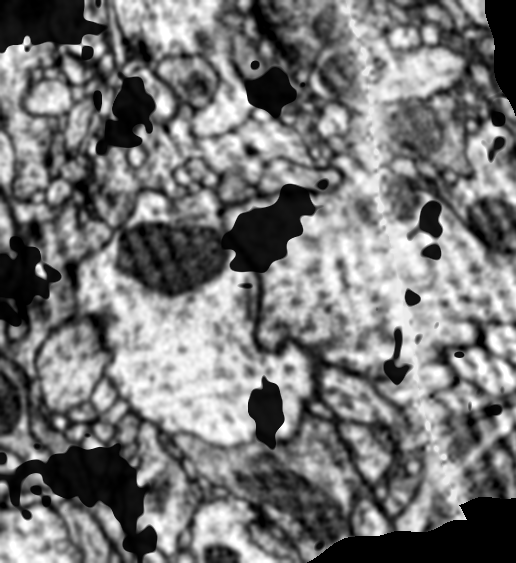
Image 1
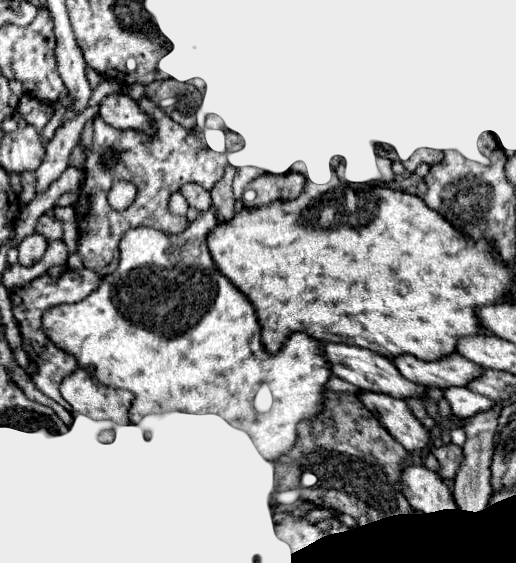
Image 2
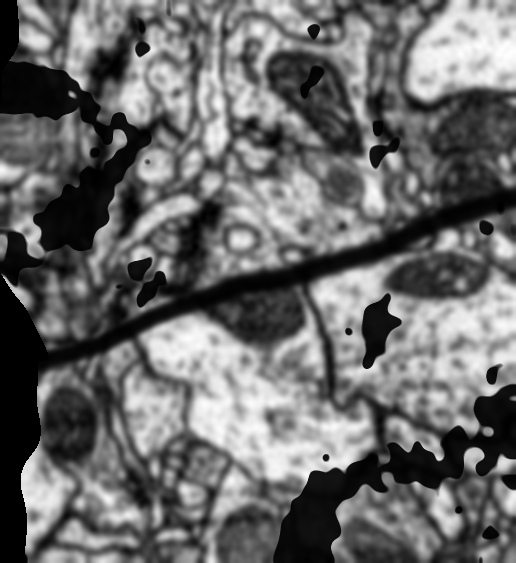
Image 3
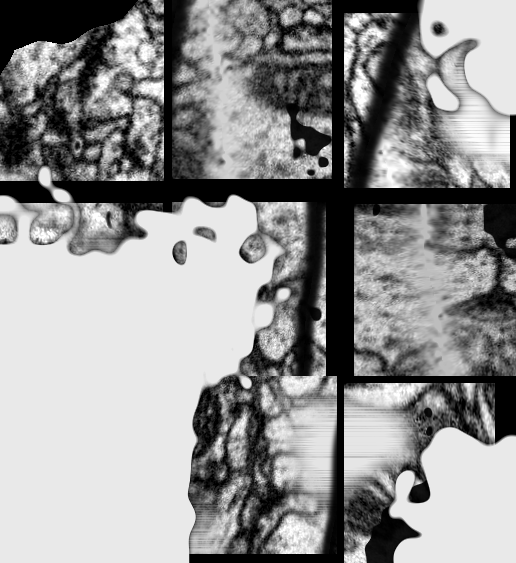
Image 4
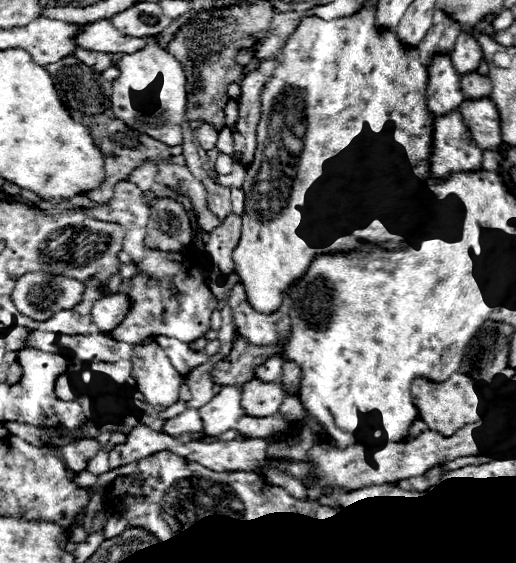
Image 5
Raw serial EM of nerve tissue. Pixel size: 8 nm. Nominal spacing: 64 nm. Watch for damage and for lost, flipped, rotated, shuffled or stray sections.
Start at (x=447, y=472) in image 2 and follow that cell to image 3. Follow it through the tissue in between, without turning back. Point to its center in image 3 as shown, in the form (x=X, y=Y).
(x=490, y=556)

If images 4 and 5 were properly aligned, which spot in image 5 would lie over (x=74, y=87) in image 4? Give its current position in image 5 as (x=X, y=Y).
(x=71, y=453)

